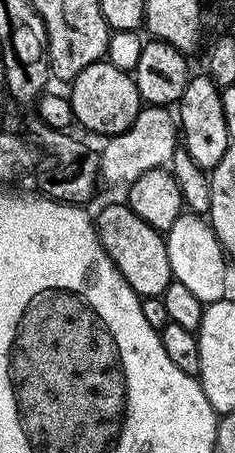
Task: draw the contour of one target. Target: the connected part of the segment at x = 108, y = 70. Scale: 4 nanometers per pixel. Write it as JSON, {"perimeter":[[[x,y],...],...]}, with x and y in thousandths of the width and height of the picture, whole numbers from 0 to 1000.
{"perimeter":[[[464,132],[379,139],[379,148],[362,148],[362,157],[345,157],[319,168],[319,177],[298,181],[294,196],[319,267],[353,274],[387,294],[426,294],[438,307],[528,291],[587,258],[600,225],[570,168],[481,148]]]}

